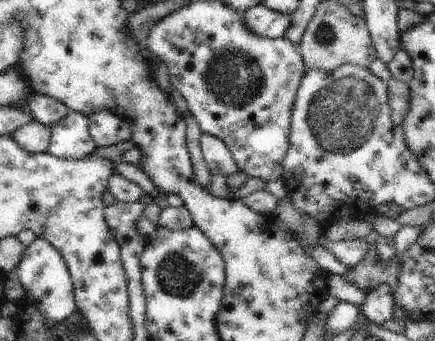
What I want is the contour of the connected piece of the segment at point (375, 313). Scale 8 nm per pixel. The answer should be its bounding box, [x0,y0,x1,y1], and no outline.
[359,282,395,323]

